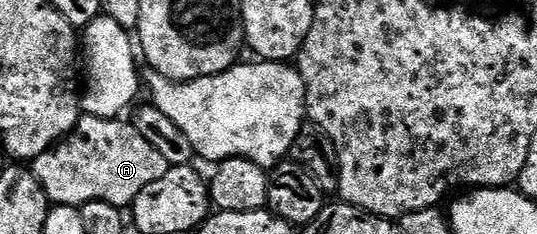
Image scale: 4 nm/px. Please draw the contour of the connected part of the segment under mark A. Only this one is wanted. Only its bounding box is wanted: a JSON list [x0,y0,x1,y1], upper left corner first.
[30,115,169,210]

